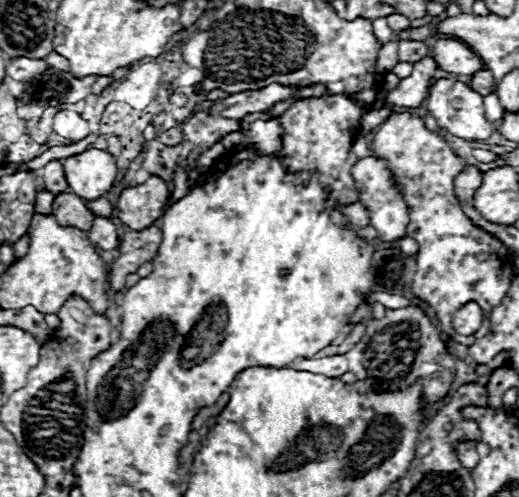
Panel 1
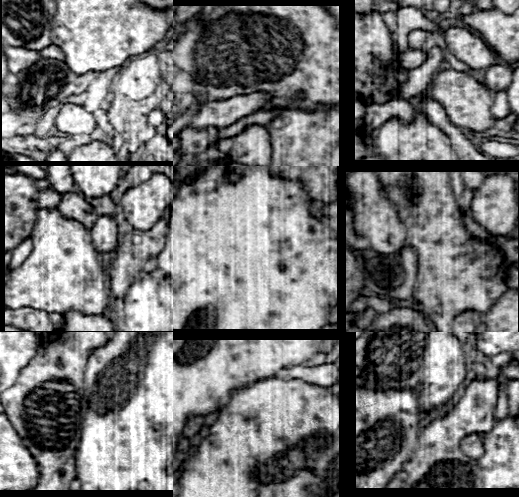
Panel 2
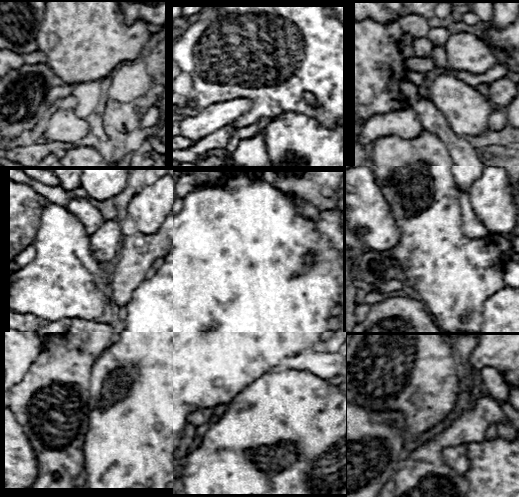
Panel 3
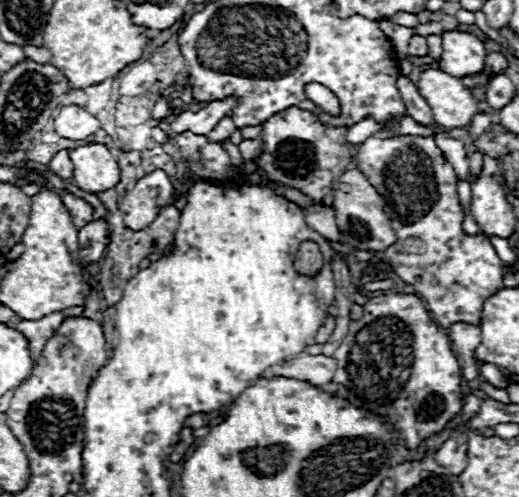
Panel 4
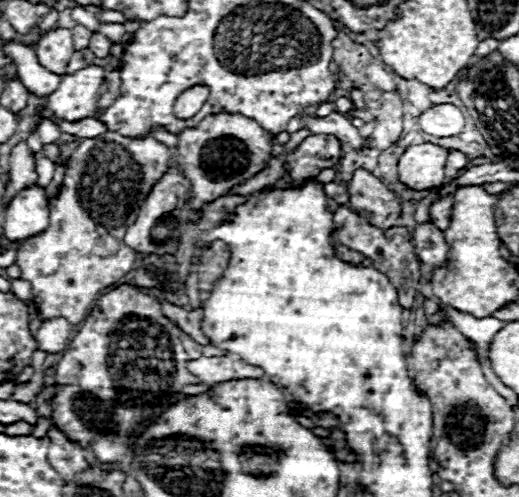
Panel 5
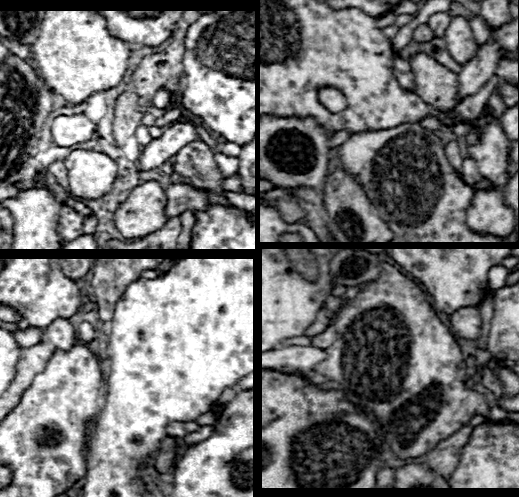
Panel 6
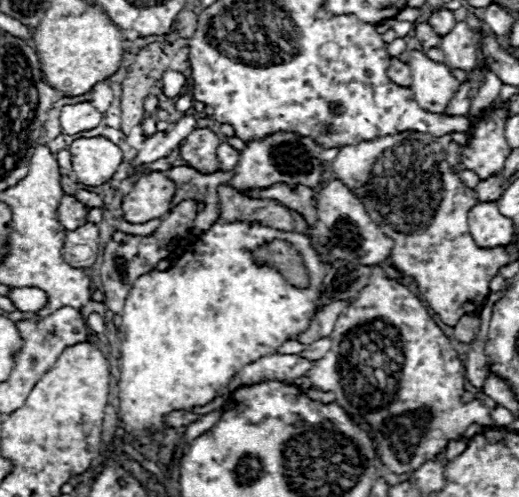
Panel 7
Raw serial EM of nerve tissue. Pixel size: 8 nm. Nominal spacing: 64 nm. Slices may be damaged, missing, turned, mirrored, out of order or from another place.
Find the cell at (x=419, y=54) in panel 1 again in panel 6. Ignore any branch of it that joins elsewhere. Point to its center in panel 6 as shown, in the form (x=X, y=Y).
(x=422, y=34)

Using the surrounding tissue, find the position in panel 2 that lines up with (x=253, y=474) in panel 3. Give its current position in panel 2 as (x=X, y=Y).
(x=246, y=485)

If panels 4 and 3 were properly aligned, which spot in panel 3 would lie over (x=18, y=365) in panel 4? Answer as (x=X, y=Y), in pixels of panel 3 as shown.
(x=22, y=356)

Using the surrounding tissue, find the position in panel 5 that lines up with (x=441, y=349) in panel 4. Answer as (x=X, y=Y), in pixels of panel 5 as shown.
(x=77, y=349)

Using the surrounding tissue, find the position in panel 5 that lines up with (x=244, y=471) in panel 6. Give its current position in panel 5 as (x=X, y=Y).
(x=267, y=461)

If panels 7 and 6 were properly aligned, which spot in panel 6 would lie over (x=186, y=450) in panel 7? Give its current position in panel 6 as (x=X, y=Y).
(x=179, y=460)

